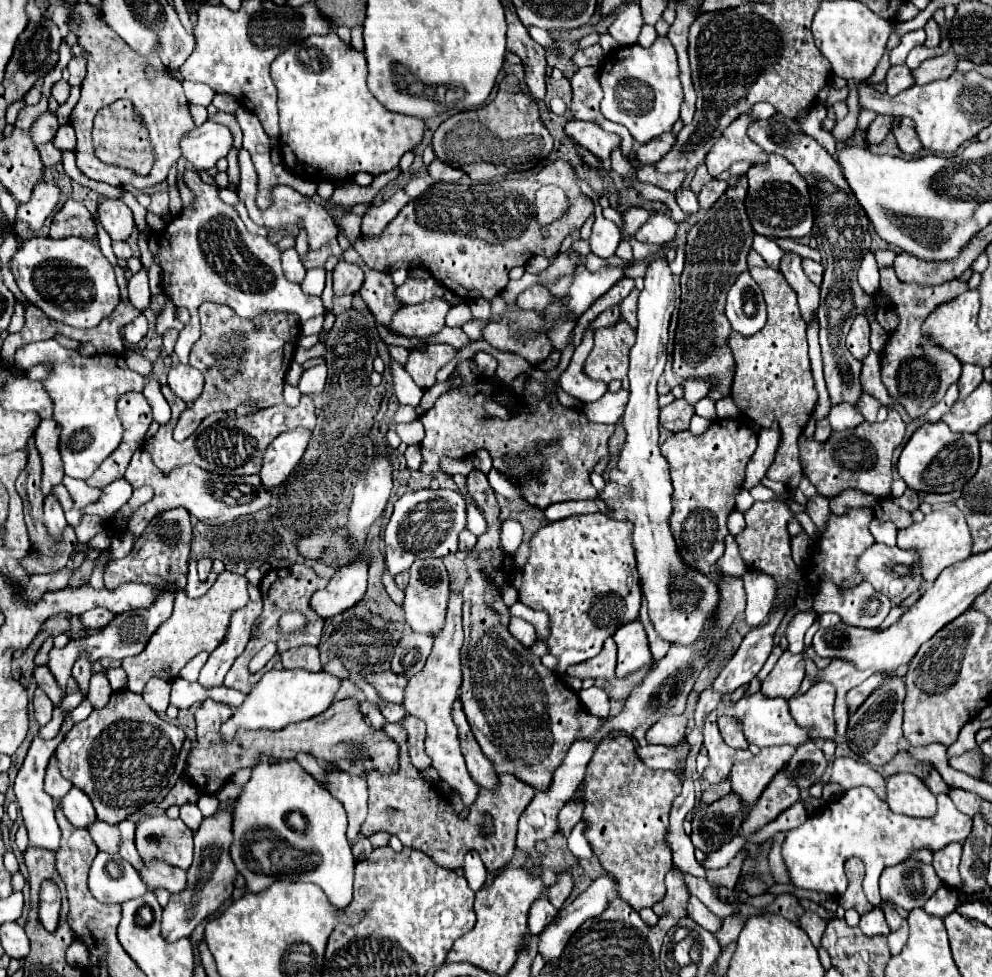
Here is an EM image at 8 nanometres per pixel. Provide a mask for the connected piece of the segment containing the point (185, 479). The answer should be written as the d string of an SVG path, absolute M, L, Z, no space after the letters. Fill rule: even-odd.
M137 449L133 453L133 459L125 471L125 479L133 487L149 485L155 491L155 497L149 503L141 505L129 517L129 529L135 533L135 537L141 535L145 525L155 515L169 511L169 509L177 509L177 507L187 509L191 515L195 515L199 521L203 521L207 525L225 525L241 515L265 509L271 503L271 491L265 487L261 491L261 477L259 475L249 475L249 477L227 475L227 477L223 477L223 475L215 475L215 473L205 473L205 469L197 469L197 465L183 465L181 469L175 469L173 473L165 475L153 465L153 461L151 461L149 453L145 453L145 449Z

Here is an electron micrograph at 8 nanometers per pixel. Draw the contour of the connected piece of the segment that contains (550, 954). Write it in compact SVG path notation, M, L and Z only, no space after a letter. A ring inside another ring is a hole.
M605 873L597 877L571 905L559 911L555 923L541 933L539 953L545 957L545 961L557 961L557 957L561 957L569 937L577 931L577 927L589 917L597 917L607 909L611 893L617 893L617 881L613 875Z

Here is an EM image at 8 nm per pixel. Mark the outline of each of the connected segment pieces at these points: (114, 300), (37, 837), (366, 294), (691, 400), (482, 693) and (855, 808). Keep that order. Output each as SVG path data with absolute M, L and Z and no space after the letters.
M33 237L11 257L9 269L25 299L43 309L51 319L71 327L95 327L103 317L111 315L119 303L119 285L113 265L95 243L85 239L69 237L55 241L49 237Z
M85 699L79 707L75 707L75 709L71 711L71 717L67 719L67 723L61 725L61 731L59 731L59 735L57 735L55 739L45 741L45 739L35 737L33 743L31 743L31 747L29 747L29 751L27 751L27 757L25 757L21 769L19 769L17 777L15 777L15 787L13 787L13 789L15 789L15 795L17 795L17 803L19 803L19 809L21 809L21 817L23 817L25 825L27 825L27 831L29 831L29 845L33 845L33 847L41 847L41 849L47 849L47 851L51 851L51 853L57 853L57 849L59 849L59 845L61 845L61 831L59 831L59 825L57 825L55 813L53 813L53 811L55 811L55 801L53 801L53 799L45 793L45 789L43 789L45 767L47 767L51 755L55 753L59 741L63 741L65 731L69 731L71 725L75 725L77 721L85 719L91 711L93 711L93 705Z
M349 247L343 253L343 259L351 261L351 263L359 263L361 269L365 269L365 285L359 289L359 293L361 293L365 305L369 307L369 311L375 315L375 319L379 323L383 323L385 327L389 327L389 317L393 317L397 307L401 307L401 303L395 297L395 287L393 287L389 273L371 271L361 261L361 257L353 251L353 247Z
M689 381L685 387L685 399L689 405L695 405L705 397L705 393L709 393L709 385L705 385L705 381Z
M500 511L482 512L489 521L489 529L477 539L473 551L477 553L491 549L493 561L489 565L467 561L469 583L461 593L465 633L461 647L461 703L477 743L493 761L499 775L511 773L519 781L531 785L535 791L547 791L553 783L555 769L565 759L569 745L575 739L589 739L599 733L607 719L591 715L585 705L581 705L577 691L573 691L553 671L543 667L539 657L527 657L527 647L511 637L511 633L497 623L497 615L487 607L483 599L485 579L491 579L493 589L501 593L501 587L511 579L513 557L505 555L499 547Z
M855 787L845 791L839 799L827 803L823 807L823 811L807 817L807 821L791 831L787 831L787 837L783 841L781 847L781 855L783 855L783 863L789 871L789 885L795 889L809 889L809 891L817 891L817 893L825 893L831 897L841 897L847 889L847 877L843 871L843 865L847 859L851 857L859 857L865 863L865 879L863 879L863 891L865 897L871 905L879 905L881 897L879 897L879 875L885 867L897 865L901 861L905 861L913 851L917 849L929 849L929 851L939 851L949 843L963 843L971 833L971 817L967 817L965 813L961 813L953 801L949 799L949 795L941 793L937 795L937 815L931 819L917 819L917 817L907 817L907 815L897 815L893 813L883 799L879 799L873 789L869 787Z

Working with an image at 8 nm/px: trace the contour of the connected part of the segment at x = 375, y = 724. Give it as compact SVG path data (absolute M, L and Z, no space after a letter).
M371 703L369 705L368 711L367 711L367 723L372 726L374 729L378 730L383 727L385 724L386 720L381 714L380 710L378 707L374 704Z

